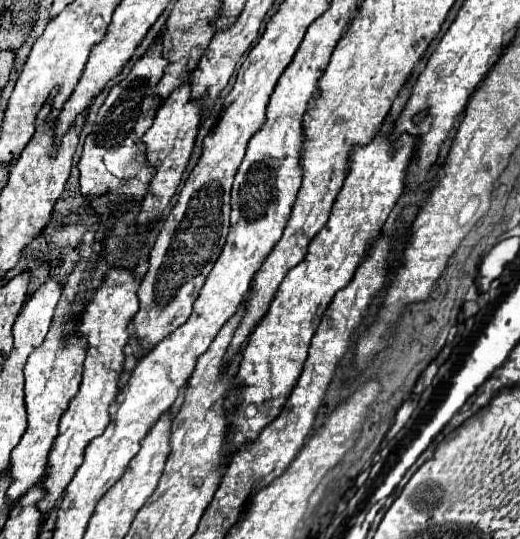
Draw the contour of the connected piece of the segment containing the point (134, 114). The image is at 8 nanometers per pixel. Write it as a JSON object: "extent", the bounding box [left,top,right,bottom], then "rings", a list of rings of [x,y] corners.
{"extent":[79,41,167,201],"rings":[[[155,41],[135,63],[131,75],[111,89],[109,97],[99,109],[93,131],[87,135],[83,145],[83,155],[79,161],[79,183],[83,197],[119,195],[119,201],[141,201],[145,197],[153,169],[149,169],[145,161],[145,145],[139,139],[151,127],[157,113],[159,99],[155,95],[155,87],[165,65],[167,61],[161,57],[161,43]]]}

